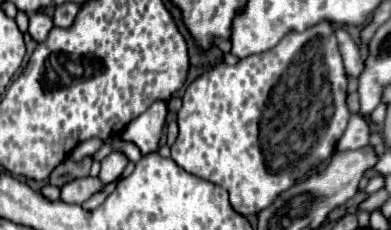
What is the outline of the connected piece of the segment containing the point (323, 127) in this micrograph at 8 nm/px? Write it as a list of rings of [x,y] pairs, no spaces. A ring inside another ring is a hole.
[[[320,22],[298,36],[286,34],[274,48],[246,56],[232,66],[220,62],[190,82],[182,96],[182,108],[178,112],[180,134],[170,148],[172,160],[186,172],[228,190],[230,204],[238,214],[258,214],[280,192],[294,186],[296,180],[330,158],[328,154],[334,152],[350,118],[346,86],[348,76],[330,22]],[[320,142],[326,142],[326,148],[320,148]]]

